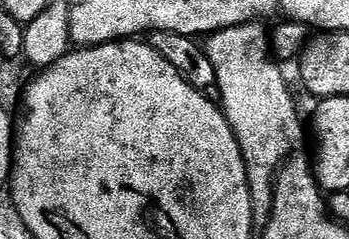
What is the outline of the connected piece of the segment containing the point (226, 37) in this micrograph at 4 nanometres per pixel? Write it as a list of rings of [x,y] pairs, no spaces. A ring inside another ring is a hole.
[[[261,23],[237,25],[233,29],[221,29],[204,42],[203,48],[211,59],[211,67],[215,67],[217,80],[216,92],[221,93],[219,104],[224,112],[227,123],[239,143],[241,158],[245,164],[247,183],[253,200],[253,220],[264,223],[273,210],[273,186],[282,165],[288,162],[294,152],[293,144],[301,133],[301,117],[296,113],[297,105],[289,94],[289,85],[281,74],[282,66],[275,60],[270,50],[270,34]]]

